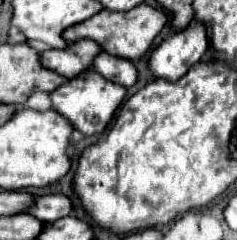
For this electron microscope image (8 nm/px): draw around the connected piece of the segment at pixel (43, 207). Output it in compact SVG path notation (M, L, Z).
M62 194L36 196L32 206L26 212L46 224L46 222L52 222L52 220L68 216L72 212L72 202L70 202L70 198L66 198Z

